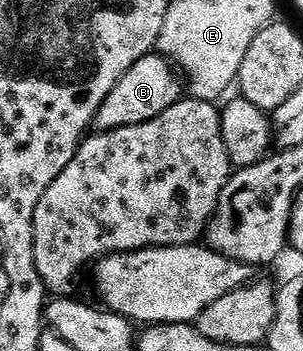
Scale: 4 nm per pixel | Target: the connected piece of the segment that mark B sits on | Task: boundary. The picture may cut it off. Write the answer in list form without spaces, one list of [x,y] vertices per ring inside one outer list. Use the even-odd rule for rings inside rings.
[[[158,53],[146,55],[129,69],[129,73],[125,73],[125,77],[121,77],[121,81],[117,81],[117,85],[113,85],[113,93],[101,101],[101,109],[97,109],[95,114],[94,130],[112,131],[125,125],[141,125],[145,121],[153,121],[153,117],[161,117],[165,109],[179,102],[184,95],[185,87],[176,68]]]

